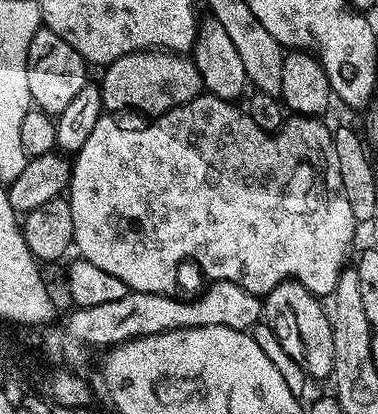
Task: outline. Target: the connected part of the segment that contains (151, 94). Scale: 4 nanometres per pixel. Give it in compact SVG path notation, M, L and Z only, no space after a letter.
M135 52L107 65L100 93L105 109L112 114L145 112L148 118L164 116L194 102L205 91L203 79L192 58L170 52Z

